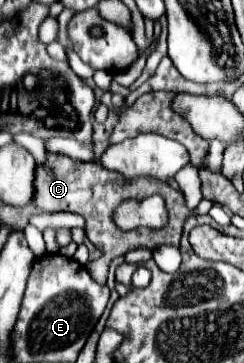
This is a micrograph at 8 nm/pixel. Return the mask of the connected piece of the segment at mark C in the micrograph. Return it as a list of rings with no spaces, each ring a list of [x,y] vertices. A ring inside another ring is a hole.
[[[48,154],[46,166],[36,170],[34,204],[44,212],[66,210],[66,212],[76,212],[86,218],[86,236],[102,252],[100,260],[86,266],[98,284],[106,284],[110,260],[116,256],[124,256],[128,250],[134,250],[134,248],[154,250],[158,246],[162,246],[164,242],[170,246],[180,246],[180,234],[182,234],[184,220],[188,216],[196,214],[196,210],[186,208],[184,196],[178,190],[174,190],[170,184],[168,184],[168,188],[164,188],[164,184],[156,184],[156,180],[124,180],[124,176],[120,176],[120,172],[110,172],[100,162],[76,162],[66,156],[54,156],[54,154]],[[146,194],[164,196],[170,218],[176,218],[176,224],[168,224],[162,230],[130,230],[130,232],[120,230],[112,222],[112,216],[110,216],[112,210],[126,198],[142,198]]]

